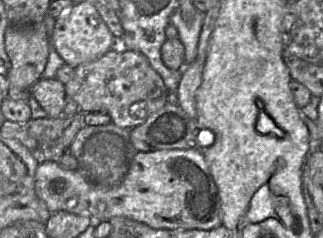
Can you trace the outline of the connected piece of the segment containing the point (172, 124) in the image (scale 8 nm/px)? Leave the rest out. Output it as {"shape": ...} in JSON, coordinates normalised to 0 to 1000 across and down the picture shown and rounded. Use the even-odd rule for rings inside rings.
{"shape":[[[517,429],[477,471],[449,517],[406,542],[402,588],[424,639],[563,626],[628,643],[666,605],[669,567],[650,542],[619,542],[610,496],[585,487],[551,437]]]}

